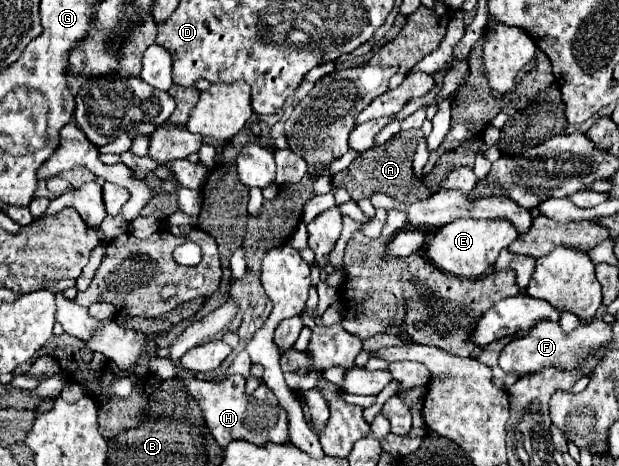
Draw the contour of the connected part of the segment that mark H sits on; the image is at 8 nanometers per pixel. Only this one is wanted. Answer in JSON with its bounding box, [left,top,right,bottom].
[180,368,290,448]

